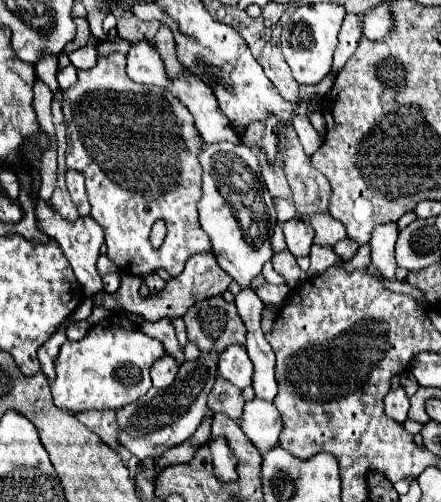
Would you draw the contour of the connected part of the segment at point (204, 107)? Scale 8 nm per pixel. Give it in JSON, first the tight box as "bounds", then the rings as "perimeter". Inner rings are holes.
{"bounds":[169,72,241,144],"perimeter":[[[183,72],[183,76],[179,76],[179,80],[175,80],[169,90],[189,108],[195,118],[195,126],[207,144],[241,142],[229,120],[219,112],[217,100],[211,88],[207,88],[207,84],[195,80],[195,76],[191,76],[189,72]]]}

